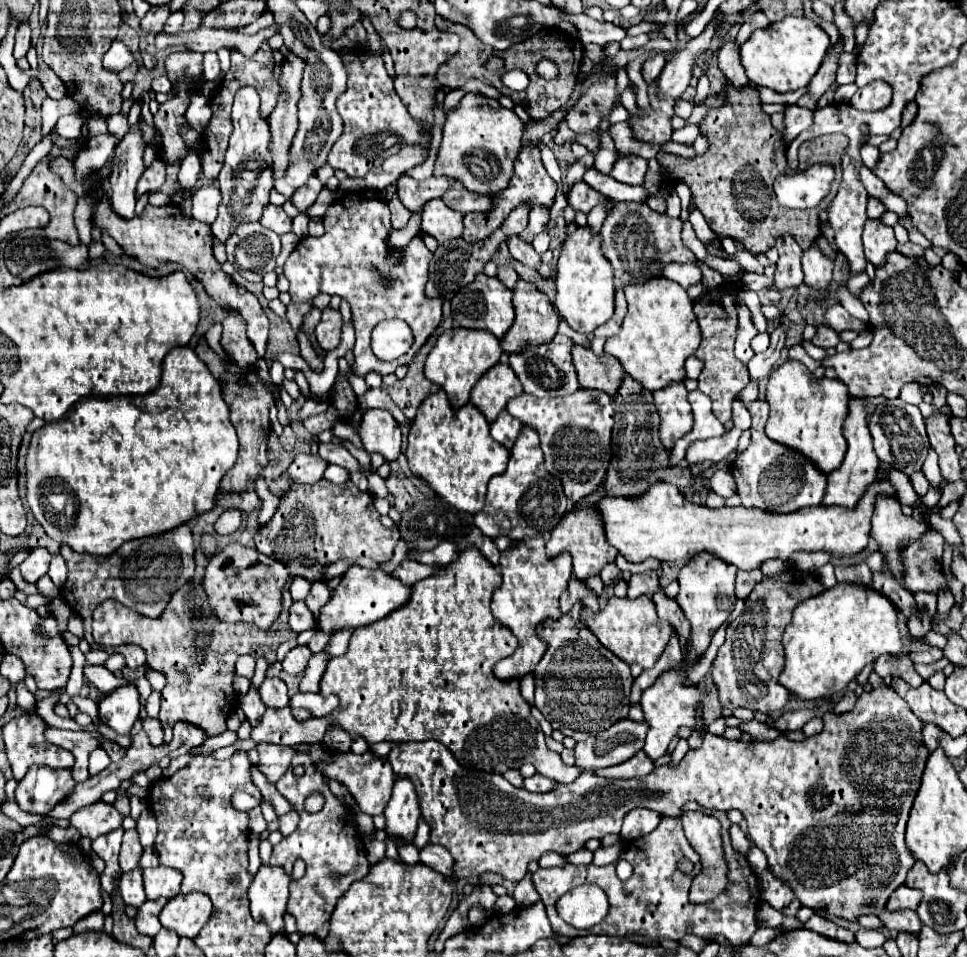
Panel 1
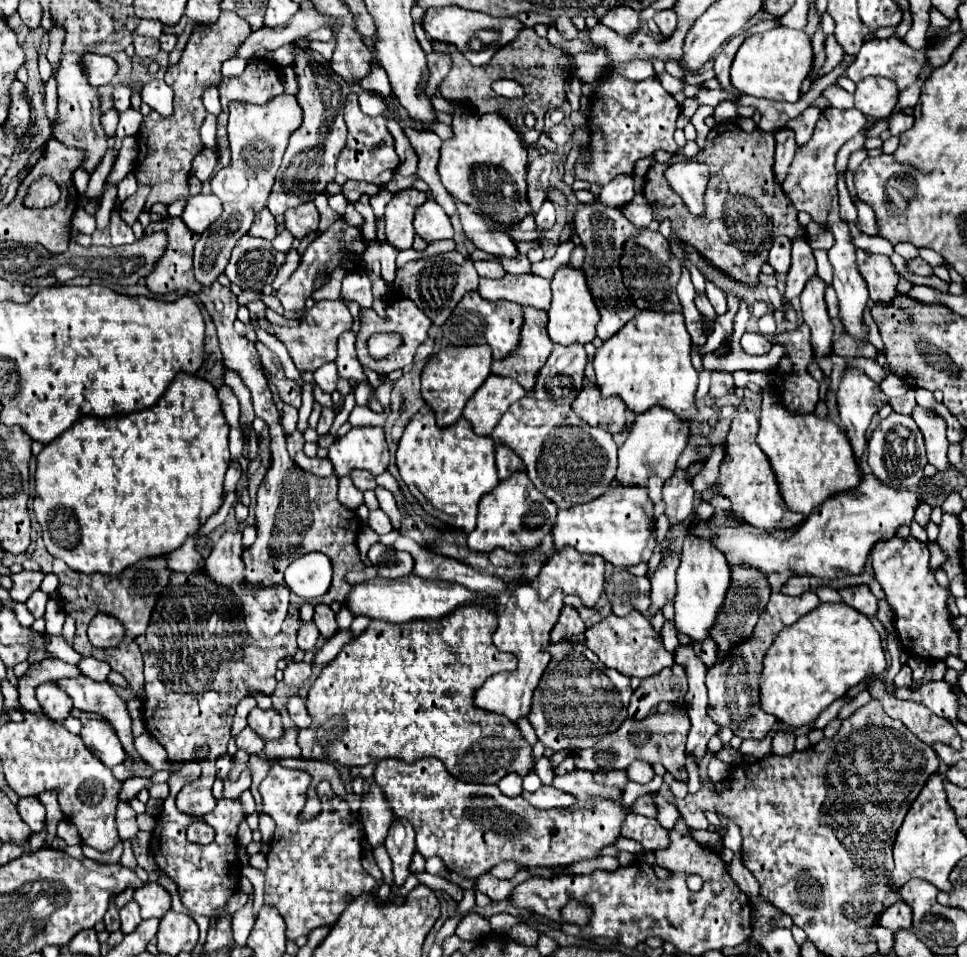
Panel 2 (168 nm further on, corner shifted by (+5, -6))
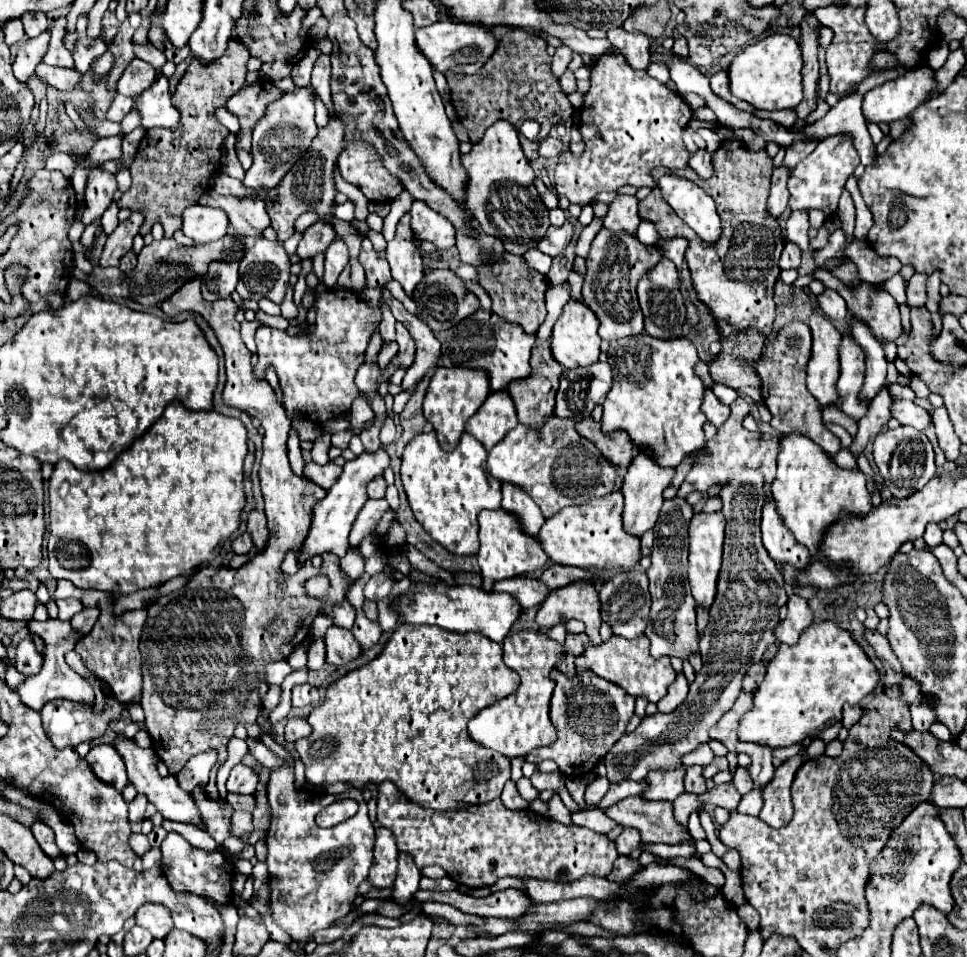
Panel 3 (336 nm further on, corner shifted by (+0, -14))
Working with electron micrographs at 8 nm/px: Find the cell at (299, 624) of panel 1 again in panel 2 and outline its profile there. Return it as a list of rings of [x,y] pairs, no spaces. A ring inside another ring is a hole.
[[[299,619],[299,624],[300,628],[297,633],[298,647],[302,650],[313,650],[315,642],[317,642],[317,636],[319,636],[319,630],[313,621],[306,623]]]

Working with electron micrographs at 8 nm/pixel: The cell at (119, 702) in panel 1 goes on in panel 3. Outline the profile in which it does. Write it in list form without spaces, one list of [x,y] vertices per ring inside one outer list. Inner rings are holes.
[[[108,744],[94,746],[88,752],[86,762],[90,764],[90,768],[92,768],[94,776],[98,776],[98,780],[102,780],[106,784],[114,784],[114,788],[118,788],[118,790],[124,790],[124,786],[128,784],[122,756],[118,756],[114,746],[108,746]]]

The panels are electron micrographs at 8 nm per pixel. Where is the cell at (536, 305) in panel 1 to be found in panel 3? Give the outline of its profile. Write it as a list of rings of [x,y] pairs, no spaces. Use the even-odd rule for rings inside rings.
[[[542,342],[532,350],[532,376],[528,380],[518,380],[508,386],[508,394],[514,400],[518,422],[526,424],[530,428],[540,428],[548,416],[554,414],[554,398],[558,392],[558,380],[562,376],[564,368],[554,362],[550,354],[550,342]]]

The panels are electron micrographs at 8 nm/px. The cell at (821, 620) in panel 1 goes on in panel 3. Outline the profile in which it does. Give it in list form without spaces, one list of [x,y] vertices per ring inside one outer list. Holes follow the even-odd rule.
[[[830,620],[812,624],[794,646],[782,644],[778,648],[778,654],[768,664],[764,682],[754,692],[752,710],[740,720],[738,738],[770,748],[798,744],[838,722],[842,706],[856,706],[876,688],[878,680],[874,664],[846,630]]]

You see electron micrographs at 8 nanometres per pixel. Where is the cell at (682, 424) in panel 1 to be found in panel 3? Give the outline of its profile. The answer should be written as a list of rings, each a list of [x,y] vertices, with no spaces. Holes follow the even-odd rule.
[[[642,452],[636,454],[630,468],[626,470],[624,484],[622,484],[624,528],[626,528],[626,532],[640,538],[644,532],[654,528],[654,524],[658,520],[658,514],[660,514],[660,508],[662,508],[662,502],[664,502],[662,492],[670,484],[672,476],[674,476],[674,468],[658,468],[658,464],[652,458],[648,458],[646,454],[642,454]]]

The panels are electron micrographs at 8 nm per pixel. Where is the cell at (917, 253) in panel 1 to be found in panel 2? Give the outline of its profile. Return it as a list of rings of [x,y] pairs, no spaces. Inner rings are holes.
[[[919,256],[907,260],[907,270],[913,272],[913,274],[919,274],[919,276],[929,276],[929,274],[933,274],[931,266],[929,266],[923,258],[919,258]]]

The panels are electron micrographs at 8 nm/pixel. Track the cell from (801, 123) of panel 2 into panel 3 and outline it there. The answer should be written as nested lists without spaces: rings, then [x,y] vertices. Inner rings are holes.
[[[798,140],[794,146],[790,146],[788,150],[786,150],[786,156],[784,156],[784,162],[782,162],[782,166],[786,166],[790,172],[796,168],[796,164],[800,162],[800,160],[804,160],[814,148],[816,148],[816,140]]]

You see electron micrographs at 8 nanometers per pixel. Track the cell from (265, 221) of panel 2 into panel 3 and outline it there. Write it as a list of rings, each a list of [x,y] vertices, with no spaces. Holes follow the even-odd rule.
[[[206,192],[198,204],[216,206],[228,214],[230,228],[238,236],[244,236],[248,242],[258,238],[264,228],[270,226],[270,218],[266,214],[266,204],[260,200],[252,200],[246,196],[222,196],[216,192]]]

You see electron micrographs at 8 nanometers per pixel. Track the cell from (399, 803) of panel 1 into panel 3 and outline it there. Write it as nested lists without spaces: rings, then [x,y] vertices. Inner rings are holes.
[[[400,854],[398,856],[398,876],[394,882],[392,900],[398,904],[406,904],[418,890],[420,878],[422,876],[420,876],[420,870],[416,868],[414,860],[408,854]]]

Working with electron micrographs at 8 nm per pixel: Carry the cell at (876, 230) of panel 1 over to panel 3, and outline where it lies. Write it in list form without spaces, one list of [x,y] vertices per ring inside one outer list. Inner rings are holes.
[[[816,269],[812,274],[814,279],[844,296],[848,312],[852,316],[858,316],[858,320],[866,320],[866,324],[870,324],[870,332],[878,336],[880,344],[894,342],[902,334],[900,310],[888,292],[876,290],[866,282],[846,286],[826,269]]]

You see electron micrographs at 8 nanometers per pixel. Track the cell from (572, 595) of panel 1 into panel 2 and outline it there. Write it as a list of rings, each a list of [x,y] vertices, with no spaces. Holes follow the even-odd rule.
[[[563,606],[559,620],[551,632],[551,640],[557,642],[561,638],[575,638],[575,636],[583,636],[583,632],[587,630],[585,622],[581,620],[579,612],[573,606]]]

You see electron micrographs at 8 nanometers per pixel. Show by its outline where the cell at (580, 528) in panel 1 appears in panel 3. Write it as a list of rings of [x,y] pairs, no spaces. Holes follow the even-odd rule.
[[[574,582],[564,588],[552,590],[548,600],[540,604],[536,614],[538,628],[554,628],[566,620],[580,620],[584,622],[584,634],[590,642],[602,644],[600,638],[600,600],[598,590],[590,582]]]

